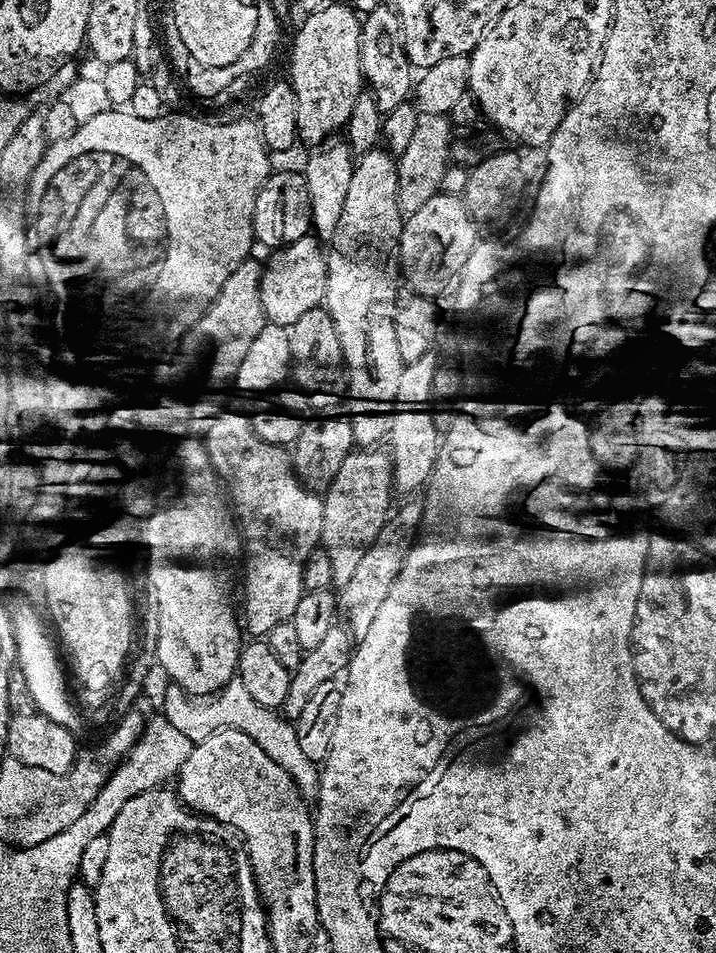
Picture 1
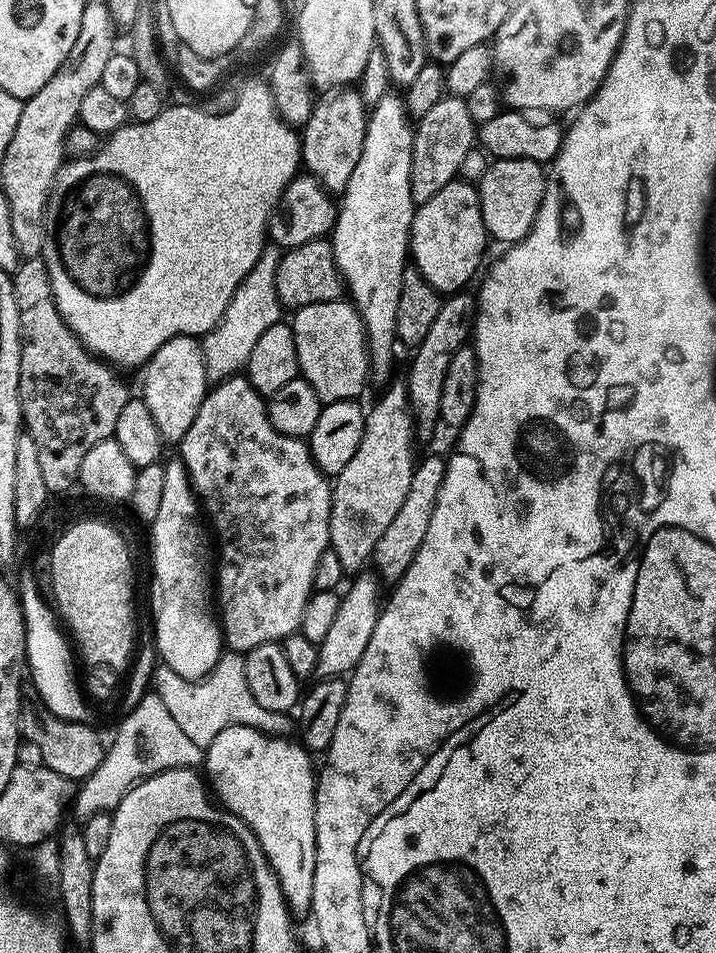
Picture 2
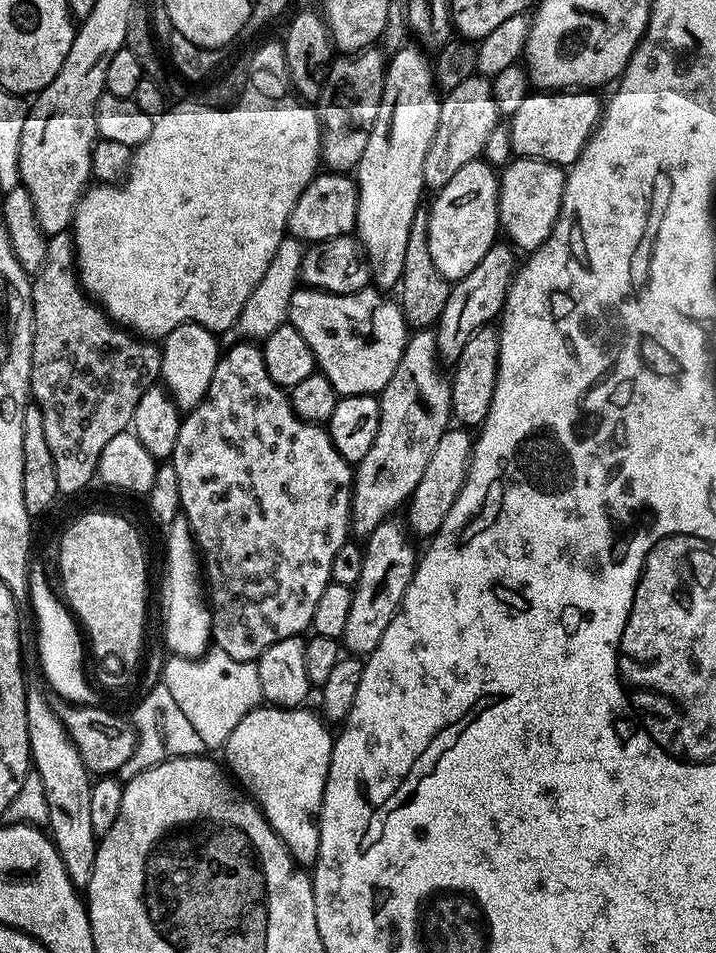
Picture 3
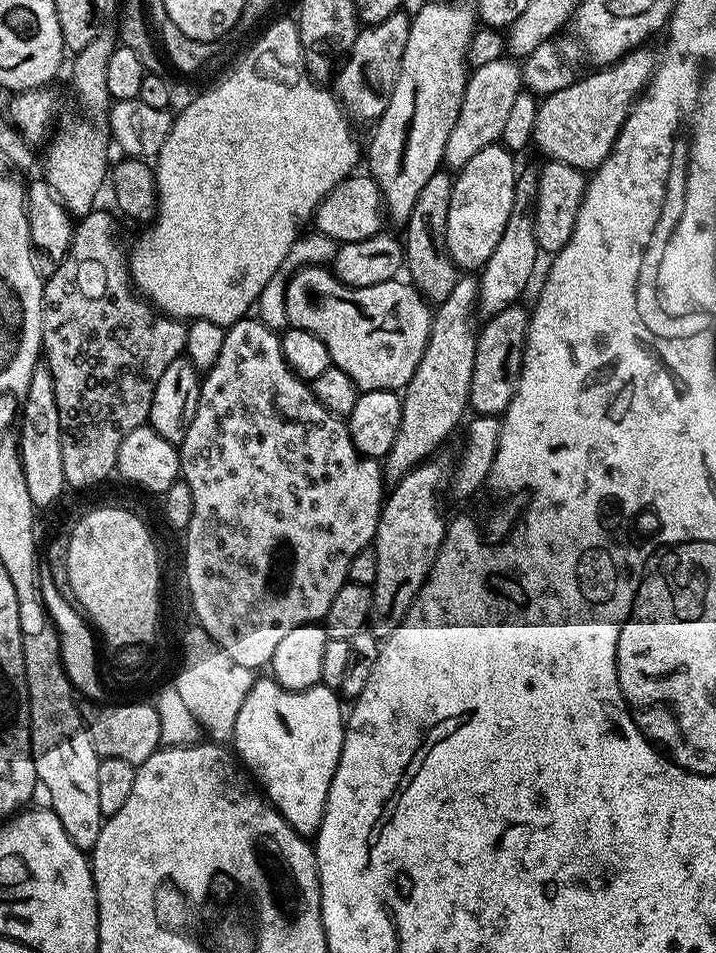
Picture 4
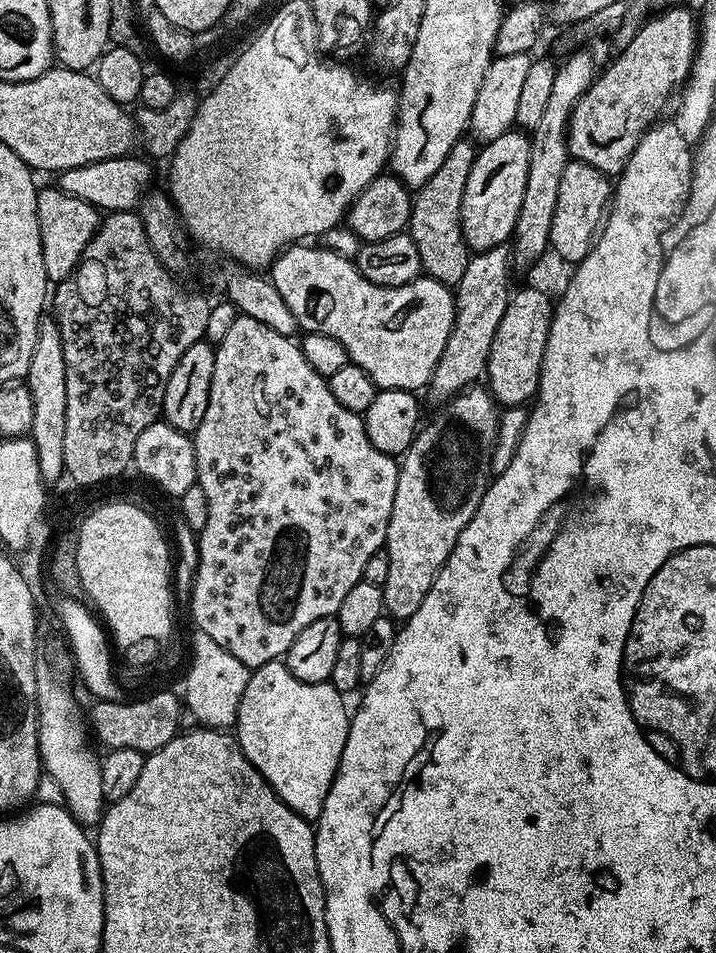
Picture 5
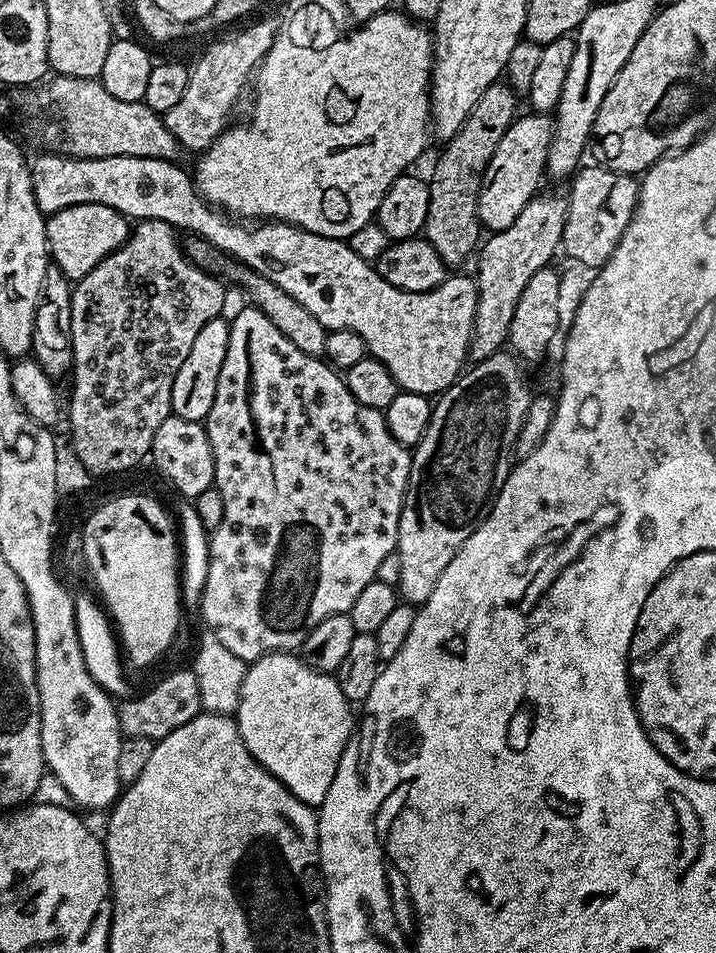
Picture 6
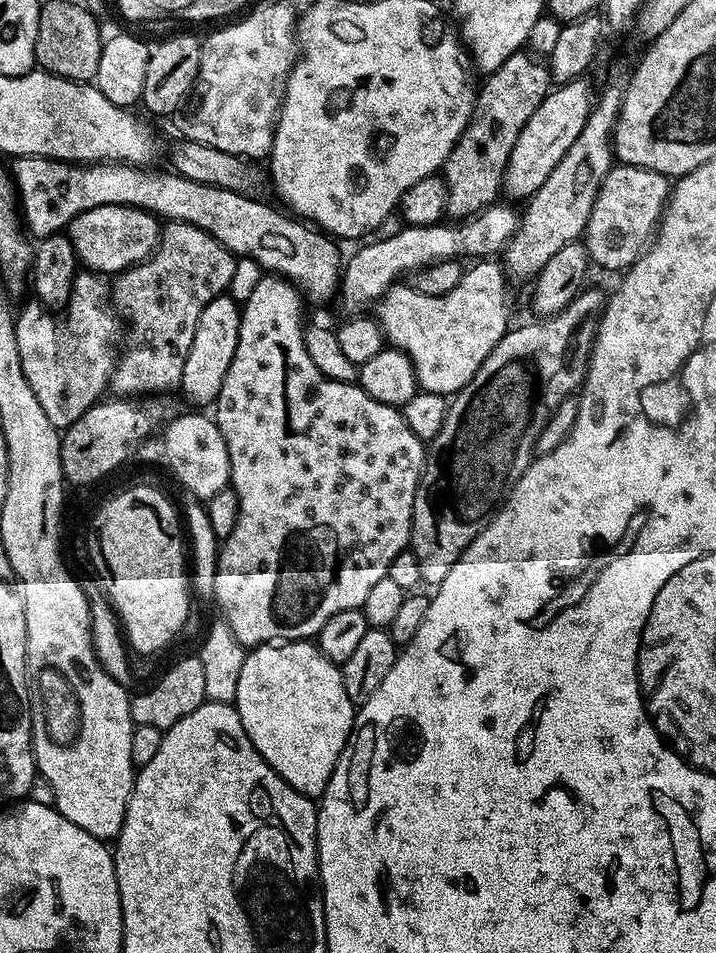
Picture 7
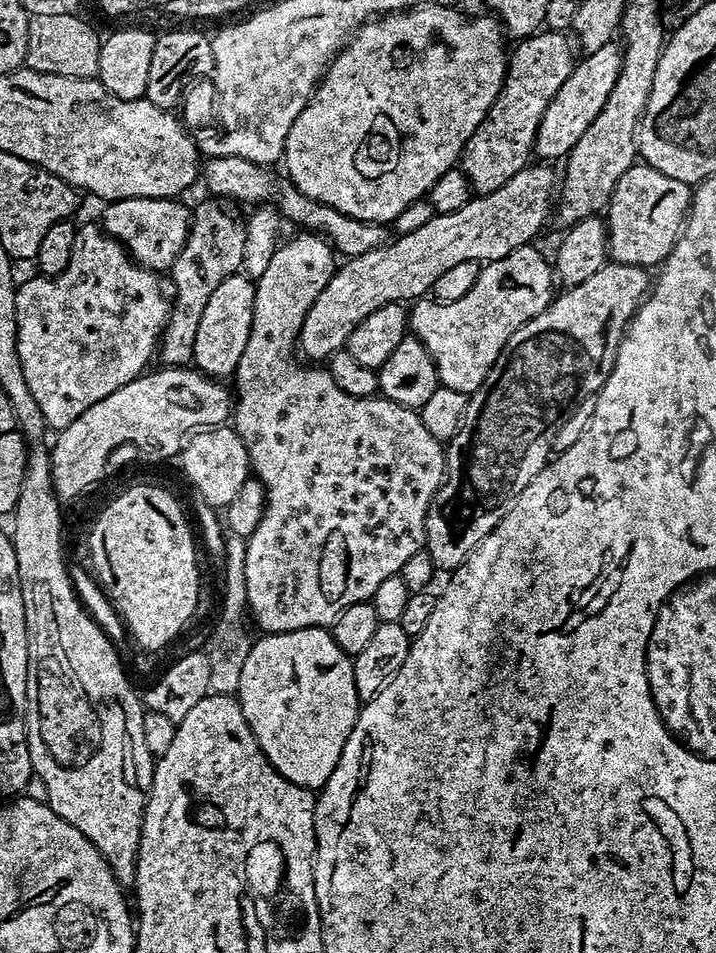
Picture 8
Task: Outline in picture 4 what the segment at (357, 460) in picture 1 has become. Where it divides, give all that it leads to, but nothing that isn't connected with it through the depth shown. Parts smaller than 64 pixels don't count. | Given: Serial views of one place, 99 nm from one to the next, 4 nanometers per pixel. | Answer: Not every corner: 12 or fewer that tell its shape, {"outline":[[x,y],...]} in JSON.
{"outline":[[477,277],[433,311],[382,460],[389,481],[423,464],[469,411]]}

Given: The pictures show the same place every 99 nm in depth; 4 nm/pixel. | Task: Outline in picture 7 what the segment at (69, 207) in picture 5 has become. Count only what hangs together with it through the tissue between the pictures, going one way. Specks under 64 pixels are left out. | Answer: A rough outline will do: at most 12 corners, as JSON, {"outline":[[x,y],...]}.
{"outline":[[98,206],[68,223],[77,261],[119,274],[148,259],[161,221]]}

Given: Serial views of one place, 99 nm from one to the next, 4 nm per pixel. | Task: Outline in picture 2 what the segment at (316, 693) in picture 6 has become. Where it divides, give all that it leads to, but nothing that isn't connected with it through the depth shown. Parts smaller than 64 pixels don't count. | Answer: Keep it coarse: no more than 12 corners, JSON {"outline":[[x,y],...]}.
{"outline":[[235,724],[202,765],[289,909],[311,909],[318,772],[292,738]]}

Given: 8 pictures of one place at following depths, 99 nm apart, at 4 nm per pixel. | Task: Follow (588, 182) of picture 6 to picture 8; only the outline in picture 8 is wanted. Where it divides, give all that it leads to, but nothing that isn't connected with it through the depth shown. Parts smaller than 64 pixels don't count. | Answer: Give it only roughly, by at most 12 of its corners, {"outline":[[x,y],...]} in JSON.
{"outline":[[633,164],[608,200],[608,256],[645,270],[676,247],[693,189]]}

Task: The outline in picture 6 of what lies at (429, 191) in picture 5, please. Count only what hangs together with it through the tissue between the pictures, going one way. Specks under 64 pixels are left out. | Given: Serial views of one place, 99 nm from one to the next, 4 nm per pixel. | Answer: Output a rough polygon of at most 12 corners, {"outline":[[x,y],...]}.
{"outline":[[492,84],[428,180],[423,239],[442,262],[477,251],[484,171],[518,115]]}

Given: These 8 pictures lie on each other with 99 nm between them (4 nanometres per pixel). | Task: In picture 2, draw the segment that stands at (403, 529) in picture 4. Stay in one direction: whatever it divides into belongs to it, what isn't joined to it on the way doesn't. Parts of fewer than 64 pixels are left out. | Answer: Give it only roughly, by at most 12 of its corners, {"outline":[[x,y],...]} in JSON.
{"outline":[[360,574],[319,644],[316,676],[362,662],[382,611],[381,581]]}

